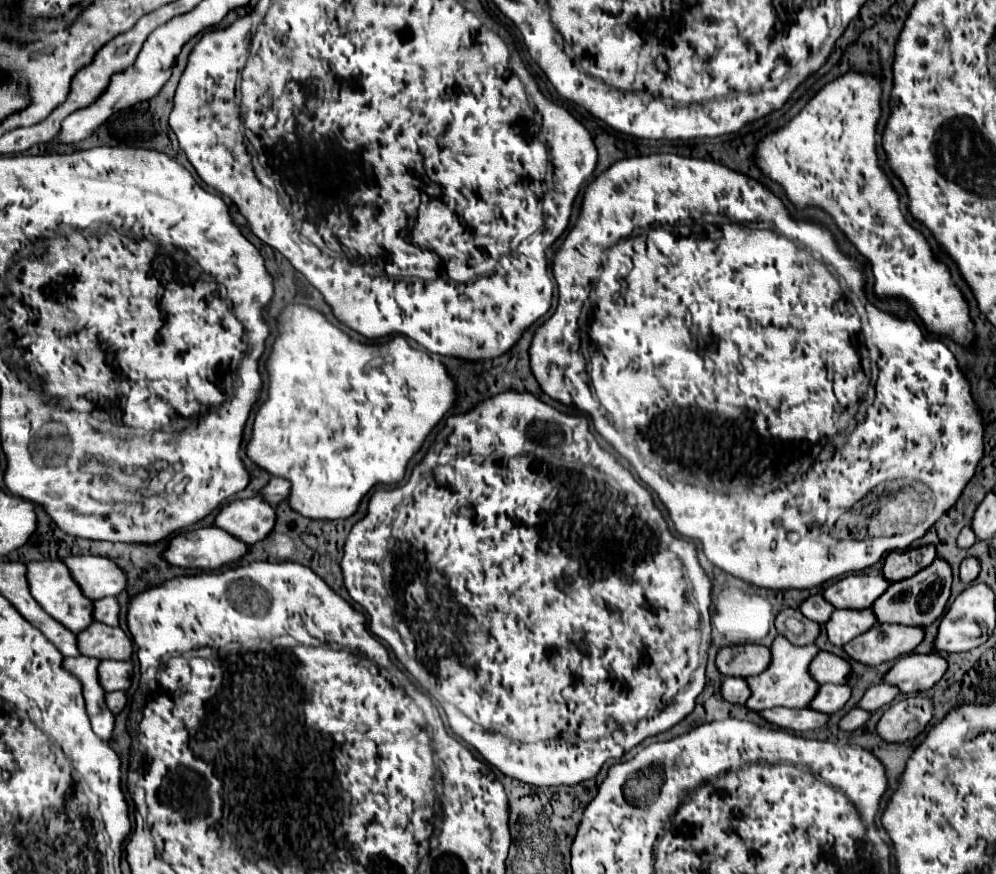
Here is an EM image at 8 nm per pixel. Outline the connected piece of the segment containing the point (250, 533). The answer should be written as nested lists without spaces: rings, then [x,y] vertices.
[[[264,496],[234,500],[216,516],[218,528],[230,530],[230,534],[242,538],[246,544],[264,540],[274,530],[274,524],[276,508]]]

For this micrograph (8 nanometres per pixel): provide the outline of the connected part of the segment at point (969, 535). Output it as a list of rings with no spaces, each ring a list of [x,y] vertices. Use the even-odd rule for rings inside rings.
[[[968,524],[968,526],[962,528],[962,532],[960,532],[960,536],[958,536],[958,546],[960,546],[960,548],[970,548],[974,542],[976,542],[976,534],[974,534],[974,530],[972,530],[970,524]]]

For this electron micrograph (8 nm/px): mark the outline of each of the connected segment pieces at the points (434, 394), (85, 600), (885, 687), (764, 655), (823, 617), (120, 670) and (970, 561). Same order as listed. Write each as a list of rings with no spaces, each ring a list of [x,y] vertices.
[[[292,304],[286,306],[282,316],[280,316],[280,336],[274,342],[274,348],[268,356],[266,362],[266,370],[270,374],[270,390],[268,390],[268,400],[260,406],[260,410],[256,412],[256,420],[254,420],[254,430],[252,430],[252,438],[248,442],[248,456],[264,470],[268,470],[272,476],[282,476],[288,478],[292,482],[292,492],[290,492],[290,504],[296,512],[300,512],[306,518],[322,518],[322,520],[336,520],[336,518],[348,518],[358,510],[360,500],[368,494],[368,490],[376,484],[396,484],[404,478],[406,466],[410,462],[410,458],[414,456],[414,452],[420,448],[420,444],[424,442],[424,438],[428,436],[428,432],[442,420],[442,416],[452,408],[454,398],[456,398],[456,388],[454,382],[450,380],[444,364],[434,356],[428,354],[424,350],[418,348],[410,348],[410,344],[406,342],[406,337],[395,334],[389,337],[385,342],[380,341],[374,346],[362,344],[362,342],[354,342],[350,340],[340,328],[336,328],[334,324],[330,324],[320,312],[312,312],[312,308],[308,306],[300,306],[300,304]]]
[[[38,560],[38,562],[28,562],[28,584],[30,584],[30,592],[36,598],[36,602],[40,602],[40,606],[60,624],[64,624],[66,628],[70,628],[72,632],[82,632],[86,630],[92,622],[94,622],[94,606],[92,600],[88,596],[84,596],[82,588],[76,584],[76,580],[72,578],[68,566],[62,560]]]
[[[880,682],[872,688],[866,690],[864,698],[858,702],[860,708],[866,708],[868,712],[874,712],[878,710],[880,706],[886,706],[886,704],[892,704],[896,698],[900,696],[900,688],[894,686],[894,684],[886,684],[886,682]]]
[[[742,644],[728,646],[718,652],[716,664],[724,676],[756,676],[762,674],[772,662],[770,648],[762,644]]]
[[[816,594],[816,596],[810,596],[800,606],[800,610],[802,610],[802,614],[806,614],[806,618],[810,618],[810,620],[814,620],[814,622],[818,622],[818,624],[824,626],[830,620],[830,616],[832,616],[832,612],[836,608],[830,602],[826,602],[822,594]]]
[[[102,660],[98,666],[98,678],[106,692],[114,690],[128,690],[132,678],[132,662],[118,662],[118,660]]]
[[[964,558],[960,564],[960,578],[962,582],[970,584],[980,574],[980,562],[976,558]]]

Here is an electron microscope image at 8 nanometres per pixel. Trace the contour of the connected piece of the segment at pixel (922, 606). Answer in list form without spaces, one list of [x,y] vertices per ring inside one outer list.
[[[936,558],[930,566],[918,574],[890,584],[890,588],[872,604],[876,618],[882,622],[898,622],[906,626],[928,626],[942,616],[946,602],[950,598],[952,586],[952,566],[944,558]]]

